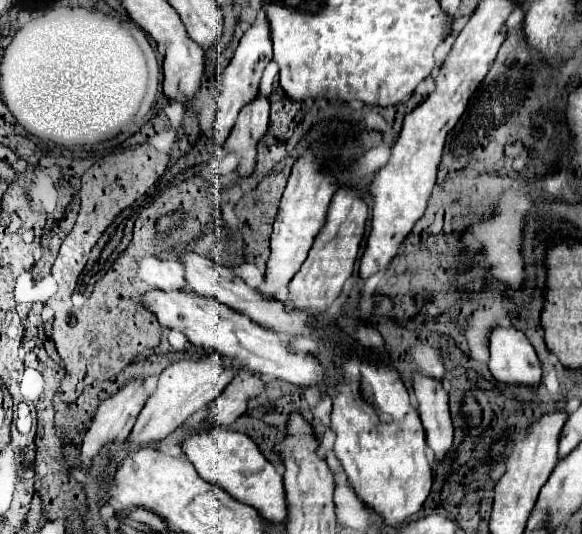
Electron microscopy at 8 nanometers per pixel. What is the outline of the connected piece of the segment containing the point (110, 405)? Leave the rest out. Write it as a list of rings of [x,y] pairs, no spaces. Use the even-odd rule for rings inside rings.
[[[136,377],[136,379],[130,379],[124,387],[120,387],[110,399],[102,401],[94,419],[92,419],[92,425],[88,429],[88,433],[84,435],[84,441],[82,441],[82,467],[90,467],[92,463],[92,457],[96,457],[100,453],[100,449],[108,443],[108,441],[124,441],[128,439],[144,403],[146,403],[148,395],[146,395],[146,389],[144,389],[144,379],[142,377]]]

